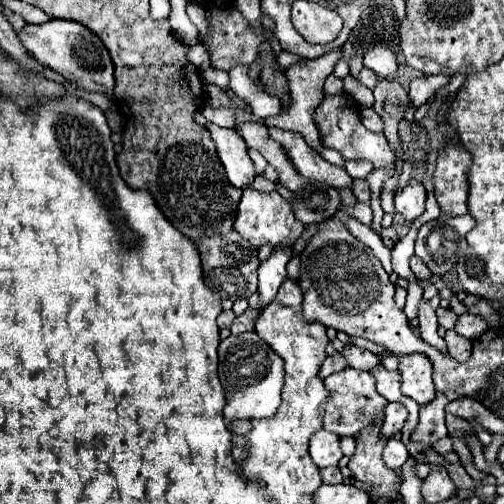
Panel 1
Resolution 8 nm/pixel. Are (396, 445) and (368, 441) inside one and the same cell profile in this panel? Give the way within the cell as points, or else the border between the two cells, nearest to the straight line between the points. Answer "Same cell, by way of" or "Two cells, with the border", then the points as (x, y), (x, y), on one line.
Two cells, with the border (386, 443), (385, 449), (382, 453), (383, 462), (385, 463), (385, 466), (387, 466), (387, 468), (394, 470), (396, 473), (399, 473)

